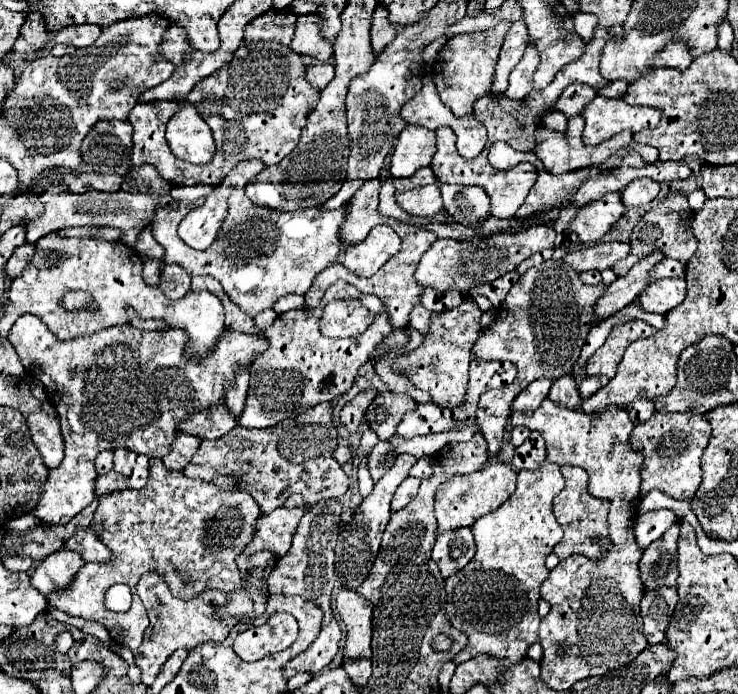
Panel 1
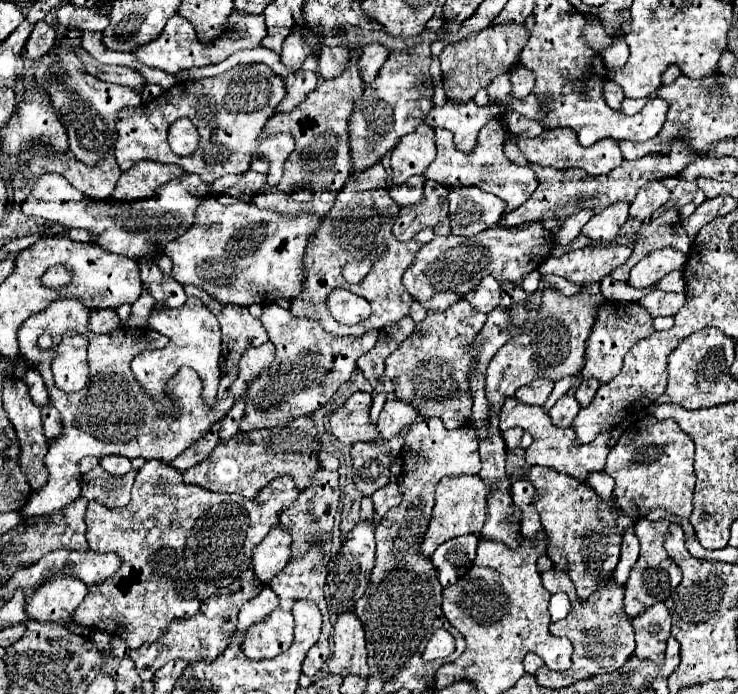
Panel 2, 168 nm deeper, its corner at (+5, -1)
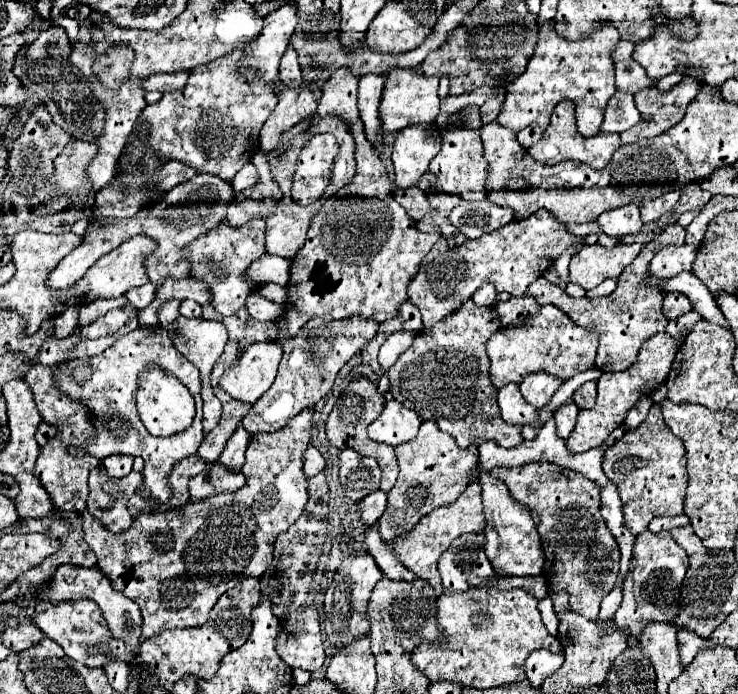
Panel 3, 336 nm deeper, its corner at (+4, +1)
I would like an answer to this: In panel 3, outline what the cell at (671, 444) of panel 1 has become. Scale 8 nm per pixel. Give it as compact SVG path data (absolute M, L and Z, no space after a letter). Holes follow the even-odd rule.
M651 406L647 418L633 430L627 430L623 438L605 450L603 458L605 476L617 484L623 502L625 526L637 536L641 534L651 518L667 514L683 514L685 490L687 490L687 456L683 442L673 436L669 426L663 422L661 408Z

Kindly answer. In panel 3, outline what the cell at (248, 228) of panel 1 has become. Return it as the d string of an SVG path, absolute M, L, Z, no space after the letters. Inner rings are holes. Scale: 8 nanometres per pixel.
M251 218L241 228L233 228L223 220L213 230L209 230L209 234L203 234L201 238L197 238L197 242L185 246L185 260L189 260L189 266L193 266L191 276L209 286L213 308L225 316L245 306L247 296L261 288L259 282L249 278L249 266L255 260L259 260L263 254L265 254L263 218Z

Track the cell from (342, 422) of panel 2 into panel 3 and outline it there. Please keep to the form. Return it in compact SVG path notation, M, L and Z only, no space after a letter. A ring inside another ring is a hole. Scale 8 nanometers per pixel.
M357 378L345 388L343 396L335 402L335 408L329 414L325 426L327 426L327 438L331 440L333 446L337 446L337 448L347 448L347 446L355 448L357 452L361 452L365 456L373 456L379 462L379 466L383 470L383 478L381 478L379 488L383 492L389 492L389 488L393 488L393 484L397 480L397 474L399 474L399 464L397 464L397 458L395 458L395 450L393 450L393 446L373 442L367 436L367 428L383 412L383 404L385 404L385 398L377 392L377 386L373 382L369 382L367 378Z

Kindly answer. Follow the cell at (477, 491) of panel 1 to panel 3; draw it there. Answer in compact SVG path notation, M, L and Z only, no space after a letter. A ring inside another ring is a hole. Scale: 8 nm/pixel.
M473 482L465 488L465 492L453 504L447 504L429 512L429 516L421 518L415 530L411 530L403 538L397 538L393 542L393 552L397 554L401 564L413 570L419 578L427 580L435 588L435 596L439 596L443 592L443 586L441 586L441 578L437 570L437 560L443 554L443 550L447 550L449 542L453 542L461 534L483 532L483 530L485 530L485 518L483 518L483 506L481 506L481 486L479 482Z

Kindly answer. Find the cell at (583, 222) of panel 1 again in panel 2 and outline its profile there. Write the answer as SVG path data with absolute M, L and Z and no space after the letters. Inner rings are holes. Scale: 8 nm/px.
M628 202L608 206L604 212L598 212L590 218L582 234L586 234L590 240L596 242L604 242L604 244L612 242L618 236L618 230L624 226L624 222L630 218L628 210L630 210Z

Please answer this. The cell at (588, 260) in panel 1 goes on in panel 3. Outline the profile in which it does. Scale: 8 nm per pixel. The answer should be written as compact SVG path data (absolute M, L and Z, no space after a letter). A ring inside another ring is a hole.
M599 244L583 246L581 252L571 258L569 278L585 290L595 288L607 278L619 278L623 268L635 260L641 248L641 244L617 244L613 248Z

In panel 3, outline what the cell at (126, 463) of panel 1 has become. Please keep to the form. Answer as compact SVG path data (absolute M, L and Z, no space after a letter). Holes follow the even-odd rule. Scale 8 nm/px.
M119 454L119 456L107 456L103 460L103 466L105 466L107 474L109 476L117 476L117 478L127 476L131 472L131 464L133 464L133 458L131 456L123 456L123 454Z

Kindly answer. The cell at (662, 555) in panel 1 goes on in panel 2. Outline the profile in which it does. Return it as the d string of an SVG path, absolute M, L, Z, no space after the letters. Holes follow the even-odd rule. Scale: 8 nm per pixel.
M640 518L634 524L636 536L640 540L640 558L636 562L636 566L630 572L630 578L626 582L626 594L624 594L624 612L630 618L640 616L646 608L654 606L656 602L664 602L674 588L680 584L682 572L676 566L676 562L668 556L668 552L664 550L664 534L668 530L668 520L658 520L658 522L650 522L646 518Z

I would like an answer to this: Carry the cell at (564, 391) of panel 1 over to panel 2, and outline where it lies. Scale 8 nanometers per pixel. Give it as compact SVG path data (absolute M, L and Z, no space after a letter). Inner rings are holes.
M564 394L556 404L554 408L548 412L552 422L558 426L558 428L570 428L572 426L572 420L576 418L580 410L580 404L574 400L572 394Z

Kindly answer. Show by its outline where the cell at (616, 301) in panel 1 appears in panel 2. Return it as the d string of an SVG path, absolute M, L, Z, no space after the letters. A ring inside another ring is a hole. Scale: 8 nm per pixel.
M660 248L656 252L652 252L648 258L642 258L630 272L630 280L628 284L634 288L646 288L656 284L660 278L664 278L666 274L680 270L686 264L688 256L676 248Z

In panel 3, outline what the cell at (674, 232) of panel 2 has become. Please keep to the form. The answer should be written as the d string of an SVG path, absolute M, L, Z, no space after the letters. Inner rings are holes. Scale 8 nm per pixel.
M679 224L665 226L665 230L659 236L655 236L647 246L643 246L643 250L637 254L637 258L623 270L623 274L617 280L617 288L609 296L597 299L589 299L587 296L573 298L565 290L561 290L557 284L547 282L543 276L537 278L527 288L525 294L535 296L539 304L553 304L553 306L561 308L575 324L599 334L599 350L597 350L597 358L595 358L595 368L599 368L601 372L625 370L637 360L643 340L651 338L657 332L663 332L667 326L667 320L663 318L663 312L661 312L663 296L657 286L659 280L651 278L651 274L647 270L647 264L651 262L651 258L667 244L685 244L685 228Z

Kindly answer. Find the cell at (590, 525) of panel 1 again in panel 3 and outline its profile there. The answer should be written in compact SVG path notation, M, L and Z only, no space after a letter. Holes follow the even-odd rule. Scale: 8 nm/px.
M531 462L531 464L523 464L523 466L515 466L515 468L497 466L491 470L491 474L509 486L509 490L513 492L513 498L517 498L517 502L527 504L531 510L535 510L539 514L539 518L541 518L539 534L541 534L541 546L545 552L543 576L545 576L549 588L555 592L557 590L569 592L571 610L589 620L595 620L599 614L599 604L601 604L603 596L609 594L609 590L613 588L617 570L619 570L619 546L599 516L599 486L573 470L561 468L551 462Z

